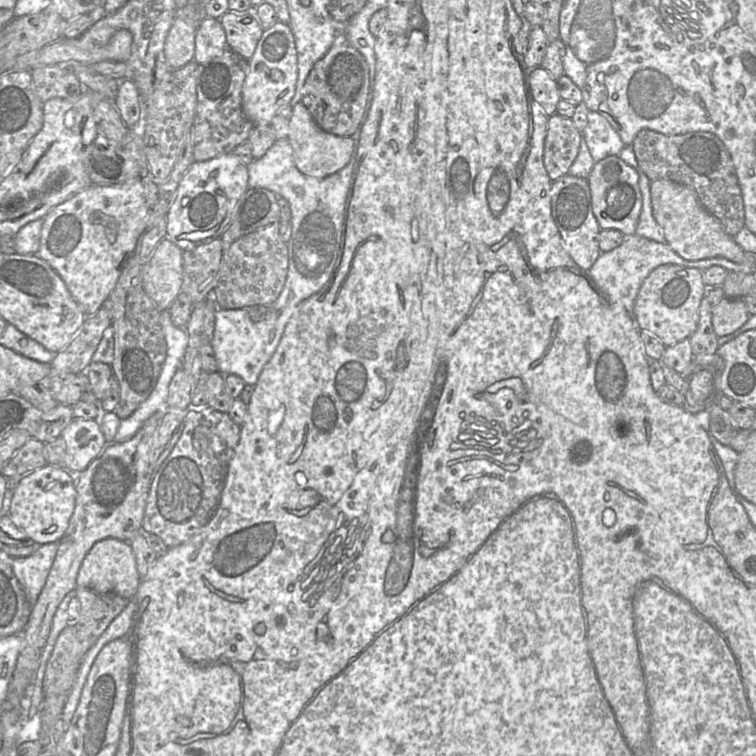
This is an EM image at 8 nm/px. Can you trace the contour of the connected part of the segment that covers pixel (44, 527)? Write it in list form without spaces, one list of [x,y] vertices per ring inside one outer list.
[[[50,464],[23,475],[12,492],[8,516],[35,544],[59,542],[76,504],[76,476]]]

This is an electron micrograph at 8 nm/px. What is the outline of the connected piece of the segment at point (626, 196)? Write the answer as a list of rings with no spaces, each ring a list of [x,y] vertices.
[[[612,155],[594,164],[587,181],[590,188],[592,211],[600,229],[616,229],[624,236],[635,235],[642,208],[638,172],[626,164],[619,155]]]

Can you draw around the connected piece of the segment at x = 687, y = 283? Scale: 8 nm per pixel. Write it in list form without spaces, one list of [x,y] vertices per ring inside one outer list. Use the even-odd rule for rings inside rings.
[[[665,264],[653,269],[637,293],[633,317],[639,331],[655,335],[665,347],[690,338],[697,328],[699,305],[706,294],[703,271],[694,267]]]

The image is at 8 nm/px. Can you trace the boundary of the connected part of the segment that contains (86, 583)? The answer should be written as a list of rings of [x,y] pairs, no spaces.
[[[114,538],[103,539],[93,545],[85,556],[76,579],[77,587],[89,588],[98,593],[114,592],[126,599],[135,597],[140,583],[141,578],[129,542]]]

